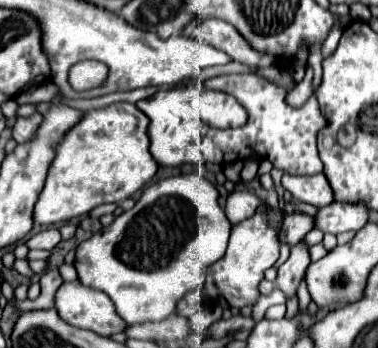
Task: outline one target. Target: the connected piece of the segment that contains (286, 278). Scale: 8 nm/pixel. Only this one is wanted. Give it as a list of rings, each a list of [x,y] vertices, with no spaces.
[[[297,244],[291,248],[291,256],[287,258],[285,264],[279,266],[277,270],[277,278],[275,278],[275,286],[279,290],[283,290],[285,298],[291,300],[293,296],[297,296],[297,288],[305,276],[305,268],[309,266],[309,252],[307,252],[307,246],[303,244]]]

